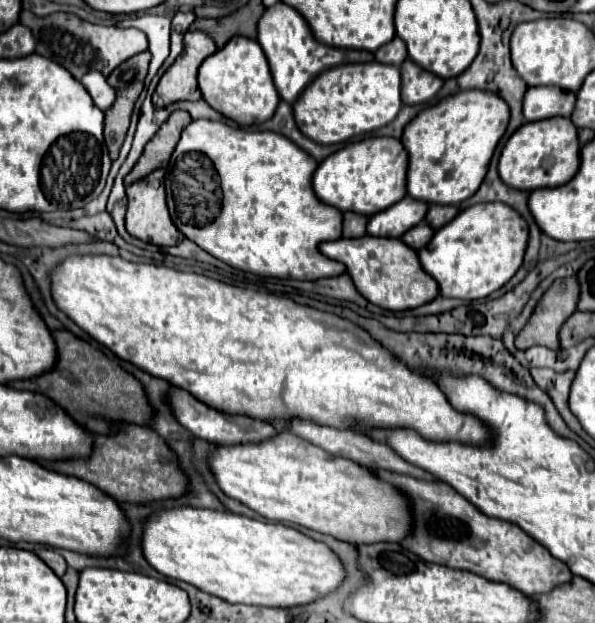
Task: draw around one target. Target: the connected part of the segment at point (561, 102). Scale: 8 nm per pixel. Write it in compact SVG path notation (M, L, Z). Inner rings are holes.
M528 88L524 96L524 118L544 120L552 116L570 116L576 104L576 94L558 88Z

